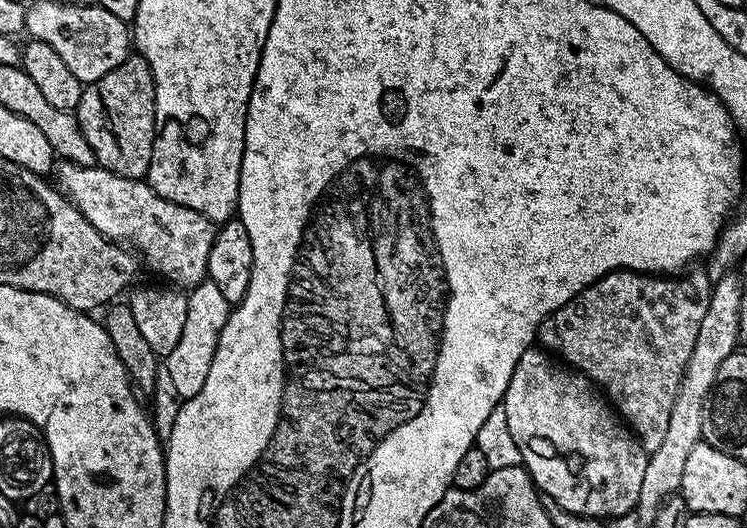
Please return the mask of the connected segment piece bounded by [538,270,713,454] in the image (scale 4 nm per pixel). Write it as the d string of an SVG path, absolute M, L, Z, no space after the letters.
M623 270L611 272L551 312L540 324L538 333L539 343L549 353L558 353L563 363L584 373L597 389L603 392L604 388L603 395L611 401L623 423L649 454L662 446L666 430L670 427L670 410L674 410L686 362L690 362L698 329L702 327L702 317L708 309L708 299L712 297L711 279L707 280L704 276L680 279L684 278L665 278Z

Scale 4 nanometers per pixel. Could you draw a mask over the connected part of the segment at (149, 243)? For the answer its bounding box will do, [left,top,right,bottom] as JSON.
[59,162,218,290]

